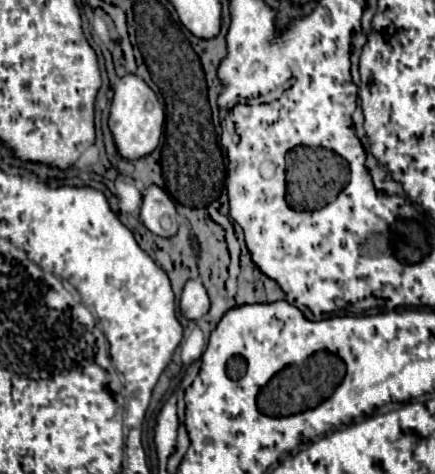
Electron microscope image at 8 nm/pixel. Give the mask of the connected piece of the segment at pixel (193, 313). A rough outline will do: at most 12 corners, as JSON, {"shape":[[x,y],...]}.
{"shape":[[189,280],[179,301],[181,314],[199,320],[209,310],[201,280]]}

